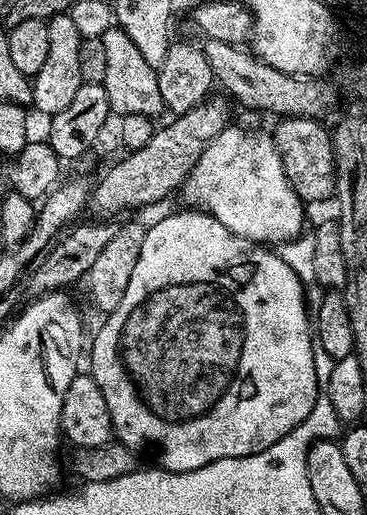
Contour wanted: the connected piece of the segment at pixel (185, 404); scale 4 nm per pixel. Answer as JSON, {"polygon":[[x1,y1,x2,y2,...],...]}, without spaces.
{"polygon":[[199,212,198,216,198,245,189,245,186,241,166,241,163,245,154,245,148,243,144,247,140,247,140,259,136,259,136,267,132,270,132,279,128,279,128,287,124,290,124,299,120,299,120,307,116,307,116,311,112,311,103,321,102,326,98,329,98,334,94,337,94,342,89,342,88,357,90,353,90,366,88,372,98,385,99,391,106,404,106,410,110,416,110,428,113,436,116,438,117,444,126,446,127,449,139,454,151,453,155,457,157,464,165,469,168,473,183,473,184,471,196,471,200,467,204,467,208,463,216,463,216,459,232,459,233,457,243,457,244,455,256,455,260,451,264,451,268,447,272,447,280,439,284,439,284,435,288,435,296,427,300,425,312,411,313,404,316,403,320,394,320,380,317,377,316,363,314,362,315,342,312,340,312,317,307,310,306,294,304,292,304,284,301,278,297,276,286,265,284,259,277,252,269,253,267,246,262,243,255,243,244,239,240,235,236,235,232,231,228,231,228,227,224,227,224,223,220,223,215,217,210,217,204,212]]}

